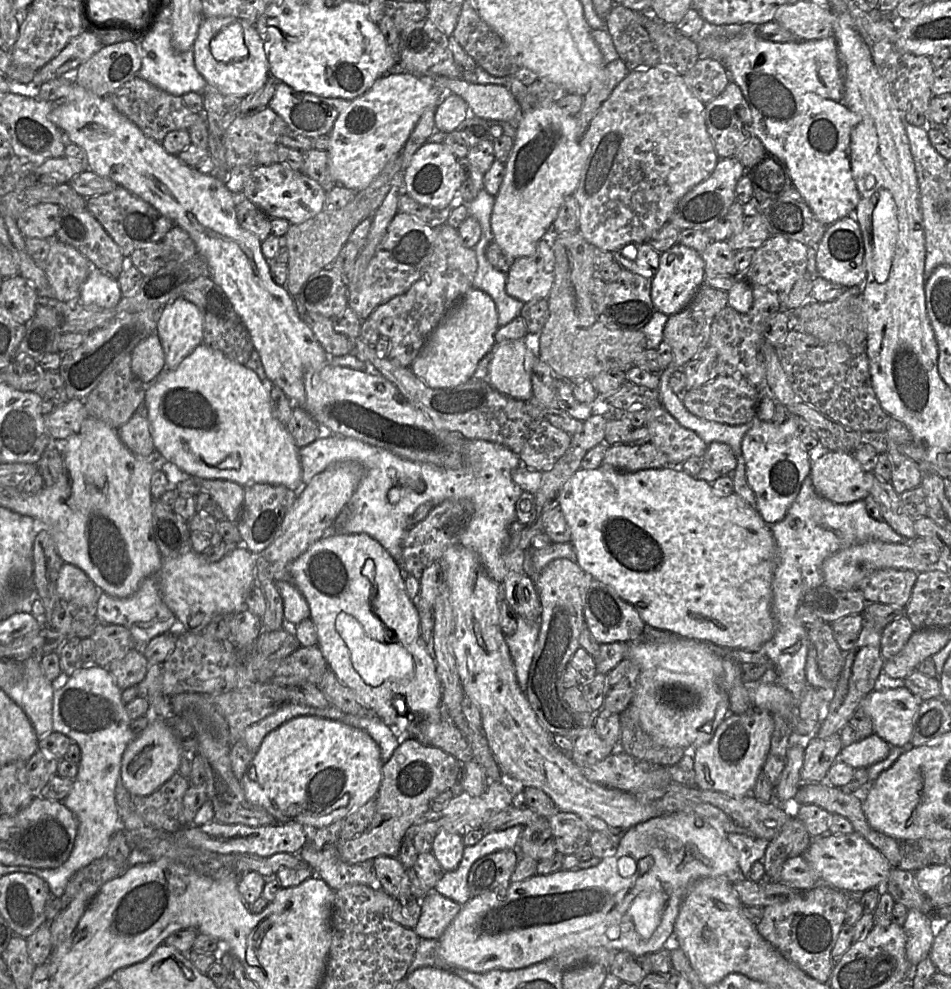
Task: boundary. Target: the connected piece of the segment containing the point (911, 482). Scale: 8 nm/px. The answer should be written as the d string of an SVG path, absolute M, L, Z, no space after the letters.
M891 449L882 454L887 454L891 461L892 475L890 483L898 494L921 485L923 472L913 460L896 449Z

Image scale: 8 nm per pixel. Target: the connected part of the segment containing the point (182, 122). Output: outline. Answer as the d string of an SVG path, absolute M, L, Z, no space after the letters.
M138 76L106 95L106 98L121 115L136 124L147 137L160 143L168 132L188 130L199 118L199 113L192 112L180 96L172 95Z

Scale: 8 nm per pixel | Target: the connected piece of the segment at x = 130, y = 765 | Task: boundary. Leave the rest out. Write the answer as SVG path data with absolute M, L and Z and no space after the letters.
M157 718L149 722L125 750L120 780L132 796L149 796L177 773L182 756L182 744L174 730L167 720Z

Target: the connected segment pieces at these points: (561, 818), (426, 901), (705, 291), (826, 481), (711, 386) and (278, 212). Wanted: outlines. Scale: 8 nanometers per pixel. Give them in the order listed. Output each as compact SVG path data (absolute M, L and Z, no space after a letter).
M558 811L548 818L555 840L556 852L563 855L575 854L588 844L592 830L576 814Z
M436 890L421 900L421 916L413 929L418 937L439 939L461 910L462 905L443 896Z
M706 283L702 284L694 295L690 303L677 313L668 316L666 324L663 328L663 341L666 342L672 352L672 364L678 368L683 368L683 366L690 361L694 356L696 356L700 351L702 351L709 342L710 338L710 328L711 323L715 315L723 308L727 306L728 294L725 291L712 288Z
M827 451L811 463L810 469L816 491L835 503L864 500L870 494L873 476L849 452Z
M716 375L706 384L681 394L684 406L693 415L728 425L745 424L753 420L761 397L762 395L747 380L721 375Z
M283 163L259 165L252 168L243 192L270 218L286 219L291 224L300 224L311 219L326 208L327 191L302 171L293 170Z

